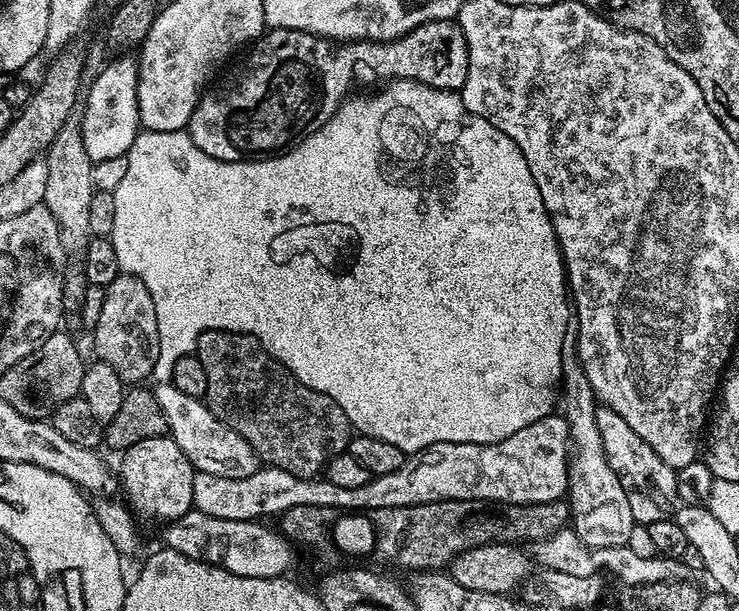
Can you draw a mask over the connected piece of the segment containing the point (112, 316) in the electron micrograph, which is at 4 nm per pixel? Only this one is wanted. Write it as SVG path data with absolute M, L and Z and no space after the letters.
M119 275L104 289L102 312L94 327L96 352L99 359L109 363L121 379L136 386L156 372L158 362L158 318L154 314L154 298L146 290L146 282L136 276Z

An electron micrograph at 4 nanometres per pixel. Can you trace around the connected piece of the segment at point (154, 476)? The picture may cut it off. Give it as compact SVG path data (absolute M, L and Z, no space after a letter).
M171 436L146 438L124 450L122 458L124 461L120 464L120 472L118 468L118 484L122 492L124 488L128 495L127 503L133 513L141 512L144 516L169 522L193 511L192 495L196 472L178 442L174 442Z

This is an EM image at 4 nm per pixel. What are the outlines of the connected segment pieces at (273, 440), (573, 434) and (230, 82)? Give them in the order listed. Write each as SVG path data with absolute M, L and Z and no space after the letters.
M206 330L198 338L194 354L202 362L202 370L206 370L206 394L202 398L204 403L208 405L208 409L214 414L214 418L218 418L226 426L230 426L230 430L234 430L242 438L246 438L246 442L255 450L256 455L260 457L265 465L273 468L281 468L287 472L293 472L295 476L303 476L305 478L316 478L323 473L325 464L333 460L339 452L345 451L348 447L349 440L354 435L352 423L346 418L346 414L342 410L342 406L338 406L338 402L334 402L334 398L323 396L321 392L315 392L310 386L306 386L302 382L298 382L292 377L276 359L261 346L259 339L250 336L246 332L227 332L226 330Z
M569 326L566 330L566 338L562 342L560 367L562 385L564 384L562 415L568 423L570 443L566 493L571 510L570 522L573 531L582 538L582 542L586 542L592 548L613 548L628 543L636 519L631 513L630 500L626 497L617 474L606 462L596 420L598 401L576 354L577 335L575 327Z
M452 20L427 21L398 40L353 40L337 44L302 30L273 28L255 41L250 51L252 53L237 66L236 72L205 91L188 123L186 131L194 146L210 154L210 158L259 160L283 153L326 126L341 104L349 99L351 88L355 84L370 83L375 76L380 82L413 80L438 90L459 93L468 73L466 38L459 23Z

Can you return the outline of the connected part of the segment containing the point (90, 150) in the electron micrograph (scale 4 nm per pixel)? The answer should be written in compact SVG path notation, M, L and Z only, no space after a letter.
M120 54L109 59L104 69L87 85L83 97L82 142L86 142L86 154L93 162L106 158L127 156L142 129L138 114L139 63L131 55Z

